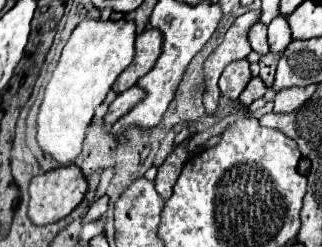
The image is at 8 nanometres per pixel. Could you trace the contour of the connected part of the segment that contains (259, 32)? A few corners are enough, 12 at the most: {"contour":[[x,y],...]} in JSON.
{"contour":[[260,20],[248,30],[254,52],[268,52],[266,26]]}

